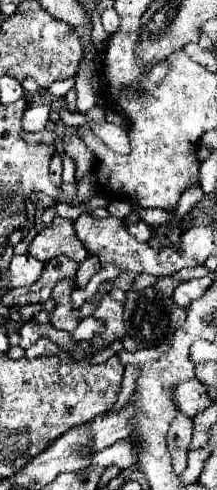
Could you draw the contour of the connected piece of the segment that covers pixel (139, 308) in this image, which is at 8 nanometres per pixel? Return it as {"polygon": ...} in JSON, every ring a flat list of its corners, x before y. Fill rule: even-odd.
{"polygon":[[154,287,140,291,140,295,132,289,126,293,126,305,124,305,126,331,132,335,132,339,136,339,138,347,156,347,162,341,170,339,172,333,184,323,184,319,186,319,186,311,176,307,172,299,166,299]]}

